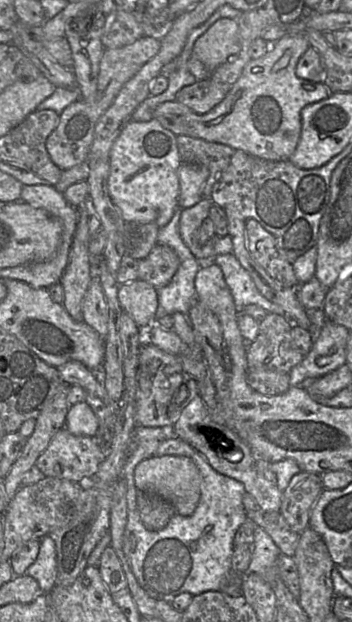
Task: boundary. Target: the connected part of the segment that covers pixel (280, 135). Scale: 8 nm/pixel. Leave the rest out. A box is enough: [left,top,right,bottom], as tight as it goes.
[153,35,330,161]

